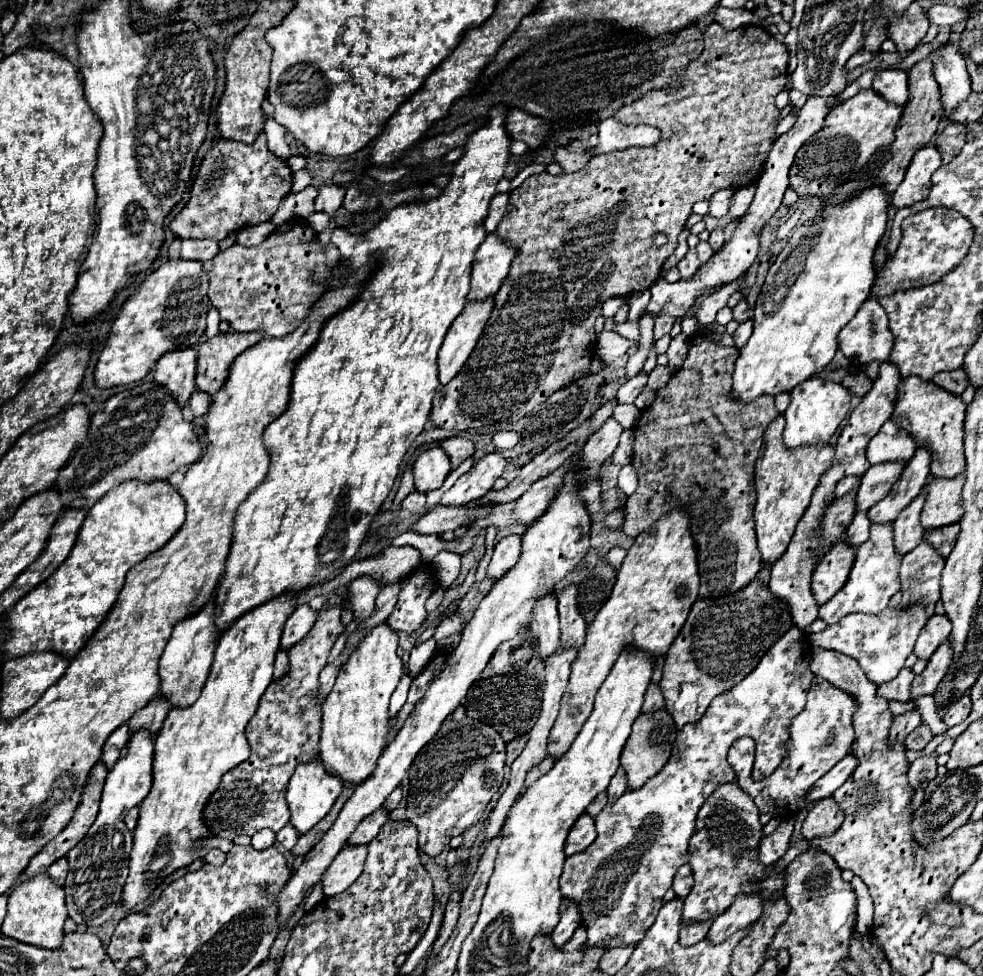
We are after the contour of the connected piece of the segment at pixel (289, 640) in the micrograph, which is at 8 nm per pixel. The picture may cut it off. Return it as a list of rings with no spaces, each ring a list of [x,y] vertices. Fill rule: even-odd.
[[[307,604],[297,606],[295,612],[285,622],[283,636],[281,636],[281,650],[289,650],[293,644],[303,640],[309,634],[309,630],[313,628],[315,616],[317,616],[317,612],[311,610]]]

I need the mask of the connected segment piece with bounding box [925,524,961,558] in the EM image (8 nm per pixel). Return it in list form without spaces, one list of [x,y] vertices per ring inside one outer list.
[[[953,524],[953,526],[945,526],[945,528],[935,528],[935,530],[929,530],[925,534],[925,540],[929,540],[945,558],[949,556],[949,552],[953,550],[953,544],[957,542],[957,532],[961,530],[959,524]]]

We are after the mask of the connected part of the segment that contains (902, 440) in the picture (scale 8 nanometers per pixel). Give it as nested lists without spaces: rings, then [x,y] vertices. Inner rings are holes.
[[[887,420],[867,446],[867,460],[871,464],[909,460],[913,454],[915,440],[909,434],[905,434],[905,430],[901,430],[893,420]]]

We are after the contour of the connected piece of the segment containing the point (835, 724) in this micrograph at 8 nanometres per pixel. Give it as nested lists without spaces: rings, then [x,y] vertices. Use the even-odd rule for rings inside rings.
[[[815,678],[815,684],[809,690],[807,706],[801,714],[793,718],[791,724],[791,738],[787,742],[787,756],[783,758],[783,764],[775,770],[775,776],[769,776],[763,780],[763,784],[755,784],[751,777],[755,752],[755,742],[750,743],[747,736],[737,738],[730,747],[727,755],[728,762],[737,774],[737,784],[743,792],[747,792],[753,802],[757,804],[759,812],[769,812],[775,818],[791,818],[795,816],[803,804],[807,790],[825,776],[841,758],[845,758],[853,744],[853,712],[857,708],[857,702],[833,684],[827,684],[821,678]],[[833,736],[833,744],[825,744],[827,738]],[[781,774],[791,774],[789,780],[783,780]],[[783,780],[783,782],[781,782]]]

